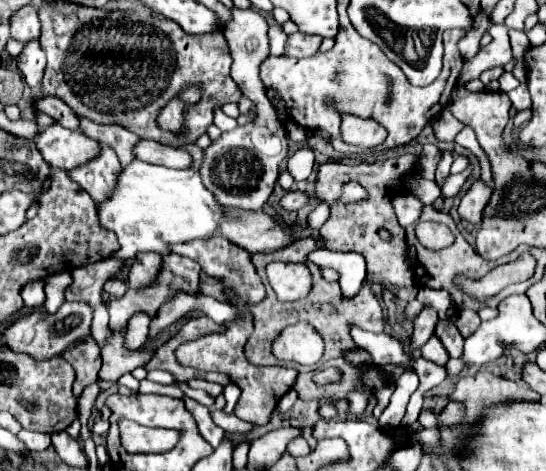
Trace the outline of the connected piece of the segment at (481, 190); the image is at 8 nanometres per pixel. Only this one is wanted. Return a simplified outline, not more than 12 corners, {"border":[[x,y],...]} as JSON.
{"border":[[476,181],[460,201],[460,217],[480,225],[492,189]]}

